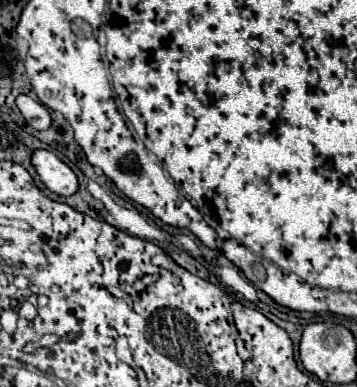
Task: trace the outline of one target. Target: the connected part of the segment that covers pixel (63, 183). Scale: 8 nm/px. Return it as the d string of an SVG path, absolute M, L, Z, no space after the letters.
M35 150L31 156L31 162L51 192L59 196L73 196L79 190L77 174L53 152Z

